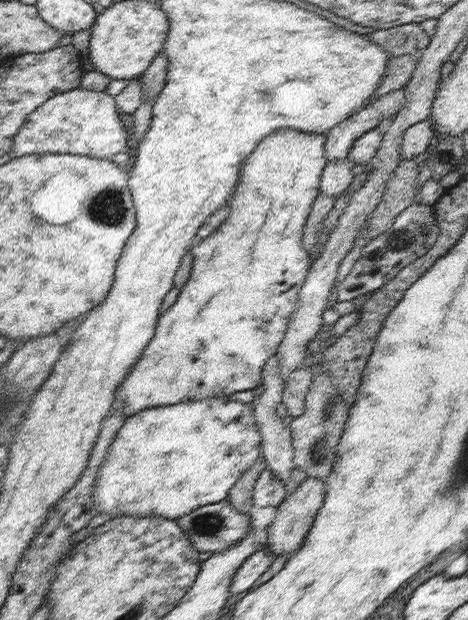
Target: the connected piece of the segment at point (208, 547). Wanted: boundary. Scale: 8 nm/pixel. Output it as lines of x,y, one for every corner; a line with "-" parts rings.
230,500
203,505
177,520
200,552
221,553
232,547
250,530
251,517
236,511

